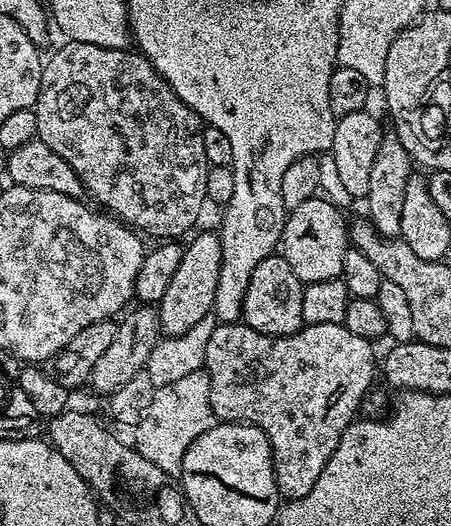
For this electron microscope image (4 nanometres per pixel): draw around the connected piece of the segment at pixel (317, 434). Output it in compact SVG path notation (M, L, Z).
M220 323L210 336L210 341L206 346L206 355L203 370L209 377L209 399L212 404L212 414L216 419L224 423L247 423L257 425L268 437L268 442L272 448L272 470L276 476L276 486L281 498L288 501L297 501L314 488L314 483L318 483L318 475L322 475L322 467L330 459L332 452L338 447L346 427L357 420L360 404L364 401L364 396L368 393L368 388L372 385L372 380L378 377L378 353L374 350L373 342L362 339L362 335L353 335L343 323L318 323L317 325L305 325L297 333L291 333L285 337L271 337L262 331L254 331L254 327L243 323Z

